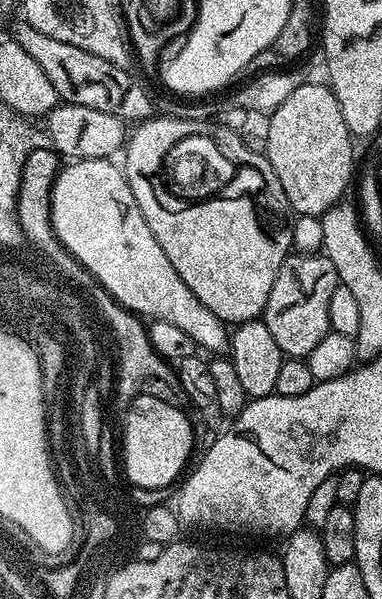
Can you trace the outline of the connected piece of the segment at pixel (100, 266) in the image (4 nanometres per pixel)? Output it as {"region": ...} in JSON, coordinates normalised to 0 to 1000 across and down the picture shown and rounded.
{"region":[[[291,264],[202,265],[160,284],[136,317],[131,377],[144,397],[157,397],[154,411],[168,411],[181,419],[175,424],[220,444],[314,511],[332,513],[366,529],[387,526],[390,534],[445,536],[445,543],[490,556],[513,571],[516,581],[565,586],[555,589],[594,588],[602,579],[599,548],[568,526],[550,523],[550,516],[539,516],[539,509],[497,489],[497,476],[466,462],[466,449],[445,442],[445,429],[435,429],[435,422],[424,422],[424,409],[403,402],[403,389],[393,389],[393,376],[382,376],[382,362],[372,362],[372,349],[361,349],[361,336],[351,336],[351,322],[340,322],[335,297],[293,270]]]}

